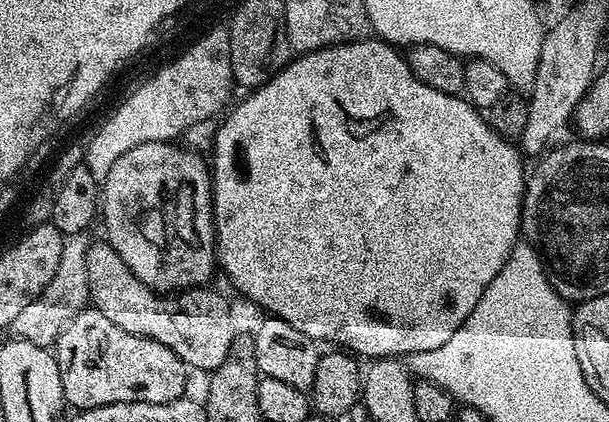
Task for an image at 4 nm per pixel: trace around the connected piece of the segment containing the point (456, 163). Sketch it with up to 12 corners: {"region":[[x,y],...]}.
{"region":[[397,46],[216,126],[232,285],[361,358],[442,347],[525,158]]}

